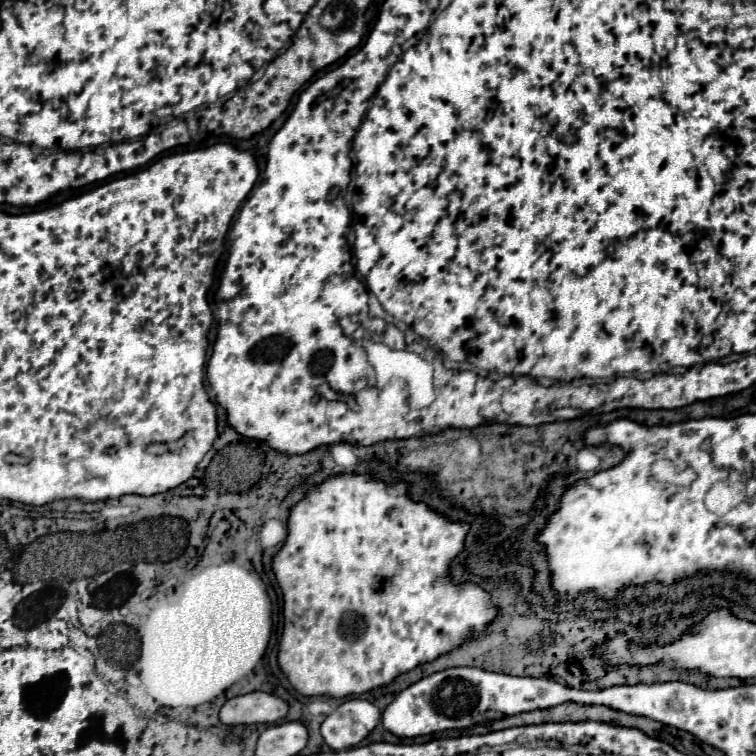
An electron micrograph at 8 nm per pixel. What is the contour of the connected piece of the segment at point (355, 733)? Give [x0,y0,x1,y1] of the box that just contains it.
[322,699,380,751]

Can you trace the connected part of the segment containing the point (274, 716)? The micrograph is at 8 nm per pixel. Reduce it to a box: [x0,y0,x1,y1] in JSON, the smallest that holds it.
[220,691,288,725]

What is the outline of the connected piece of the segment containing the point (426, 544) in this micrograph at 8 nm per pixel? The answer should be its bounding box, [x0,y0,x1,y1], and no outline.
[274,475,496,697]

